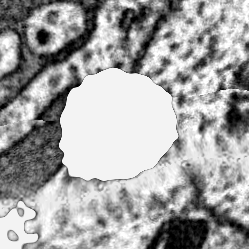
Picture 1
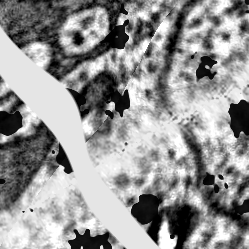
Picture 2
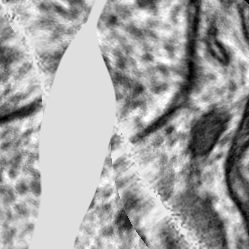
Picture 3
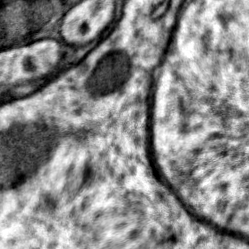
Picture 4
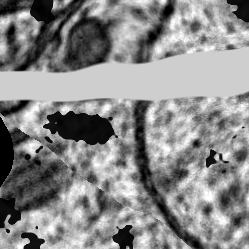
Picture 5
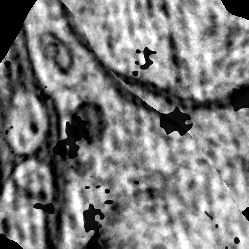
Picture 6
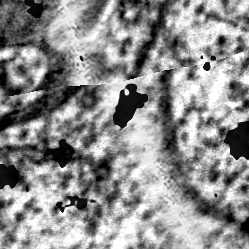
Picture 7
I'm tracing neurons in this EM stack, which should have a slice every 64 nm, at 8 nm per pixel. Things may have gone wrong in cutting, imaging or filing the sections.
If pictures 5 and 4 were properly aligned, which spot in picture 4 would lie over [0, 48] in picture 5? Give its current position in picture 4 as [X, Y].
[16, 74]

